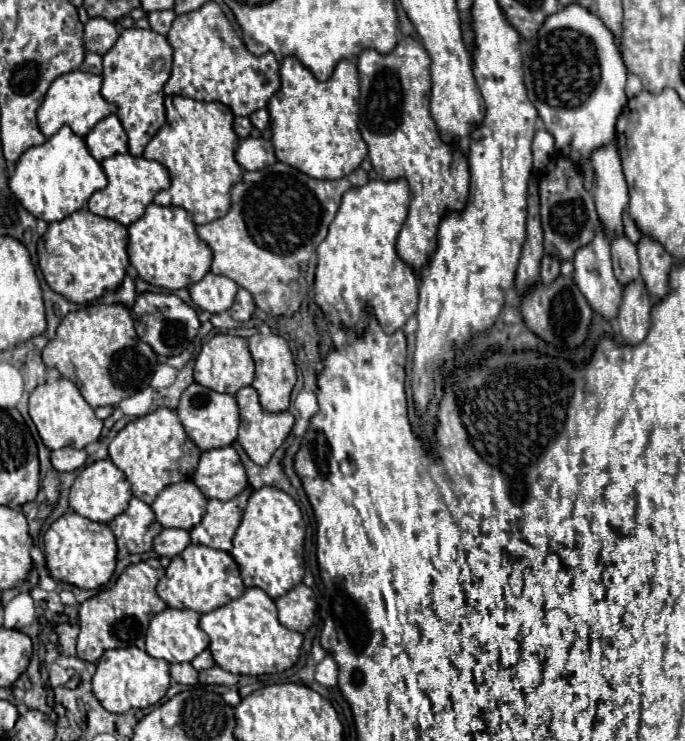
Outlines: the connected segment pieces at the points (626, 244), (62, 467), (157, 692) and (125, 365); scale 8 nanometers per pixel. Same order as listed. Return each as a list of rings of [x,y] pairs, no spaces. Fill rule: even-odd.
[[[613,237],[611,239],[611,255],[613,255],[613,271],[619,281],[619,285],[629,285],[639,277],[639,257],[637,247],[625,237]]]
[[[63,447],[57,451],[51,451],[51,463],[57,471],[75,471],[83,467],[87,459],[85,449],[75,449],[75,447]]]
[[[139,647],[109,649],[101,655],[93,675],[93,693],[109,713],[127,713],[129,709],[143,709],[161,701],[169,689],[169,663],[165,659],[149,657]]]
[[[95,303],[63,317],[55,339],[43,349],[43,363],[73,381],[95,409],[101,405],[117,407],[125,397],[149,387],[159,361],[151,347],[137,337],[131,311],[125,305]]]

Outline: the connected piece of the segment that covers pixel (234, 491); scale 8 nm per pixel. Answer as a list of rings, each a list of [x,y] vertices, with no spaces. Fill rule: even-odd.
[[[231,445],[201,453],[193,481],[207,499],[219,501],[229,501],[247,487],[245,469]]]

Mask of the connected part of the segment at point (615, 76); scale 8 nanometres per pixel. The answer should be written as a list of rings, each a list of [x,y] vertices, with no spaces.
[[[573,3],[547,17],[535,41],[523,45],[523,73],[529,99],[539,111],[545,129],[555,137],[555,149],[561,155],[569,157],[575,165],[583,165],[589,161],[595,149],[601,149],[615,139],[615,123],[627,103],[627,69],[613,41],[613,33],[603,25],[597,15]]]

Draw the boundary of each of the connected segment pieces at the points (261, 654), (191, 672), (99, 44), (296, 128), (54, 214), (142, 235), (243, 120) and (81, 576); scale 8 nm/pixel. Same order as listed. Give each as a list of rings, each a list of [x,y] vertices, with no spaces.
[[[249,587],[239,599],[201,615],[201,629],[209,635],[209,651],[215,663],[235,675],[267,675],[281,673],[299,659],[303,635],[289,631],[277,619],[277,607],[259,587]]]
[[[173,663],[171,677],[181,685],[195,685],[197,683],[197,671],[193,669],[191,663]]]
[[[103,17],[89,19],[89,23],[85,25],[85,49],[91,53],[105,55],[115,45],[117,37],[117,25]]]
[[[285,57],[281,63],[281,89],[267,105],[277,159],[313,179],[341,179],[349,175],[367,155],[367,145],[357,127],[357,99],[359,71],[353,61],[339,61],[333,75],[321,83],[297,59]]]
[[[67,125],[61,127],[43,145],[27,149],[19,157],[15,173],[9,181],[9,187],[19,199],[19,203],[23,203],[23,207],[31,211],[31,215],[47,223],[63,221],[67,215],[81,209],[89,201],[89,197],[105,185],[107,175],[101,163],[93,159],[85,141],[77,137]]]
[[[155,203],[147,207],[139,221],[129,225],[127,253],[143,281],[169,291],[199,283],[209,273],[213,261],[209,245],[197,237],[193,215],[183,207],[161,207]]]
[[[235,117],[233,129],[237,131],[237,135],[239,135],[241,139],[245,139],[245,137],[249,137],[249,133],[251,133],[253,125],[251,125],[251,121],[249,121],[247,117]]]
[[[67,511],[45,531],[45,559],[53,579],[79,589],[97,589],[105,585],[117,563],[115,535],[105,523],[95,523],[75,511]]]

